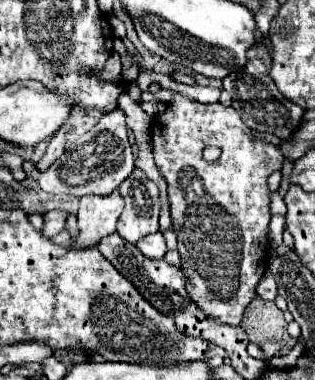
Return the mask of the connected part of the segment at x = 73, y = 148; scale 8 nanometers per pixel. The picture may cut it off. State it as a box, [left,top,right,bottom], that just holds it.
[25,109,135,197]

